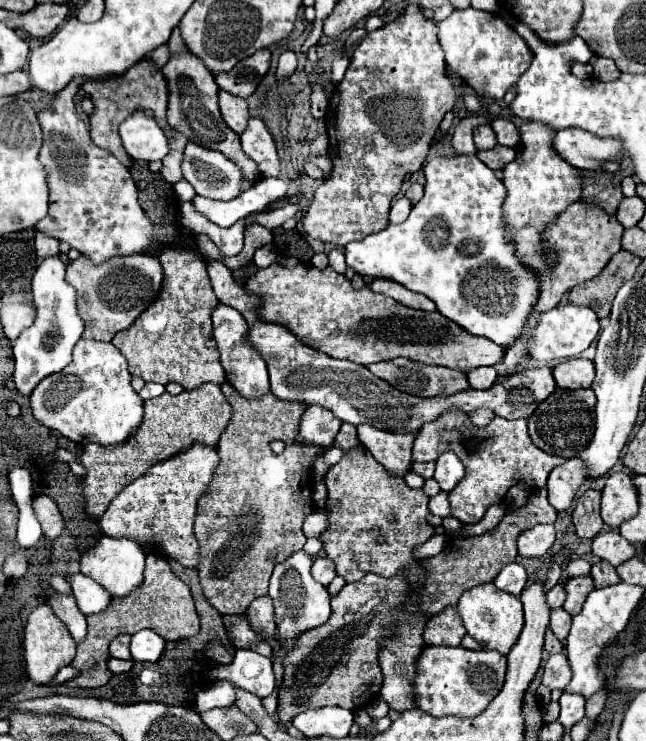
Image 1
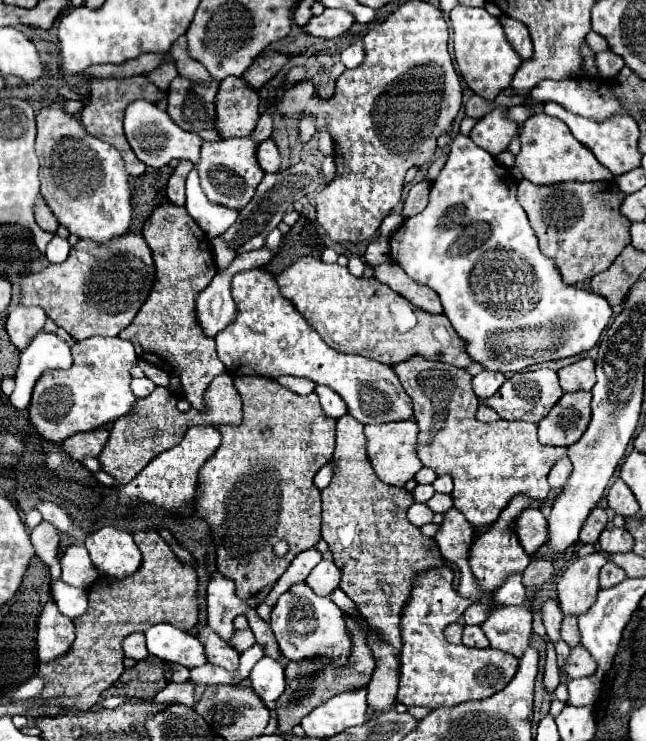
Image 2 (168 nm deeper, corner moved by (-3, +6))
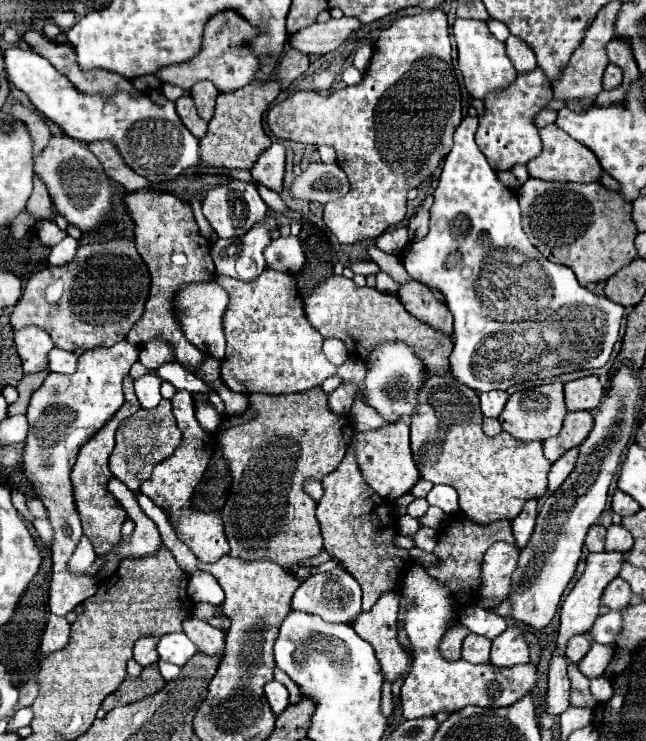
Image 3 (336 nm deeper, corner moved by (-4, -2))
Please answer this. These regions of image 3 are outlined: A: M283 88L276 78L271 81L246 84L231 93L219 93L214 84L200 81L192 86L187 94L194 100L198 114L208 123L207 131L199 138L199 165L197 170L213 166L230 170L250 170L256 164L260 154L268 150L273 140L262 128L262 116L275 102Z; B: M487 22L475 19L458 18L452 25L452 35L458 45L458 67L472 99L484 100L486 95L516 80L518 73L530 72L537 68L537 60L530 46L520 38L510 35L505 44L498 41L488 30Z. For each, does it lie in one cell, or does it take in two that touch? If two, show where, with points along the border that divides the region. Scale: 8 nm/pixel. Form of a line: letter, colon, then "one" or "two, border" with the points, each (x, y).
A: two, border (219, 93), (215, 99), (213, 115), (208, 123)
B: two, border (505, 44), (505, 55), (518, 72)

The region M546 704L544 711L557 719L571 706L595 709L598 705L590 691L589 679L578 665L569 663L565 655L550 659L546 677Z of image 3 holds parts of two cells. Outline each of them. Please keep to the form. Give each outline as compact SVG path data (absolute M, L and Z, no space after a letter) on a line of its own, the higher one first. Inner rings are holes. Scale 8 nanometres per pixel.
M555 655L550 659L546 677L546 704L544 711L557 719L570 707L571 681L568 677L569 660L565 655Z
M569 663L569 666L567 666L567 673L571 681L571 706L594 710L598 703L591 694L589 679L580 672L578 665L573 663Z

